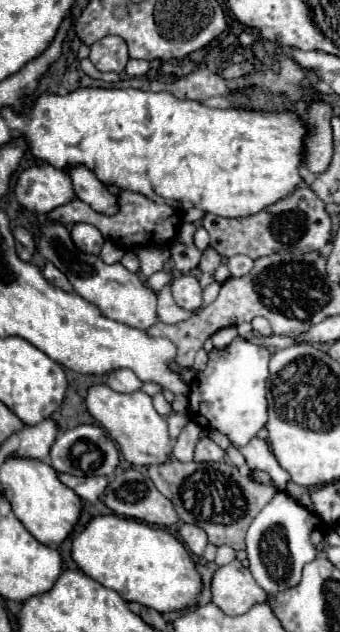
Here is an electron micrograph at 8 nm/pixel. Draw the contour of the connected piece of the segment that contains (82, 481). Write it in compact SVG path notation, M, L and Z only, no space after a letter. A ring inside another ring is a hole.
M59 474L59 478L61 478L61 482L65 482L65 486L75 490L77 496L81 496L83 500L89 500L89 502L95 502L95 498L103 498L105 488L109 484L107 476L73 478L71 474Z

